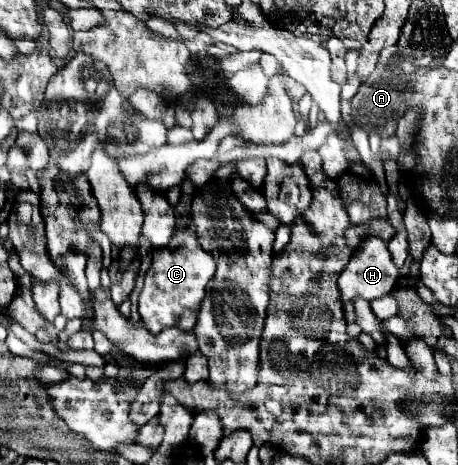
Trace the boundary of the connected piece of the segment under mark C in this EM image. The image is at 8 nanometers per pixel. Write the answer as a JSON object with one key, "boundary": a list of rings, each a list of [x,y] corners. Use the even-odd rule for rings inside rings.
{"boundary":[[[162,248],[154,252],[152,266],[144,276],[144,286],[140,290],[138,312],[142,312],[142,322],[152,334],[158,334],[166,326],[176,326],[184,332],[192,332],[196,326],[196,310],[206,296],[206,284],[214,276],[216,260],[212,254],[202,248],[194,248],[190,252],[178,248]]]}

